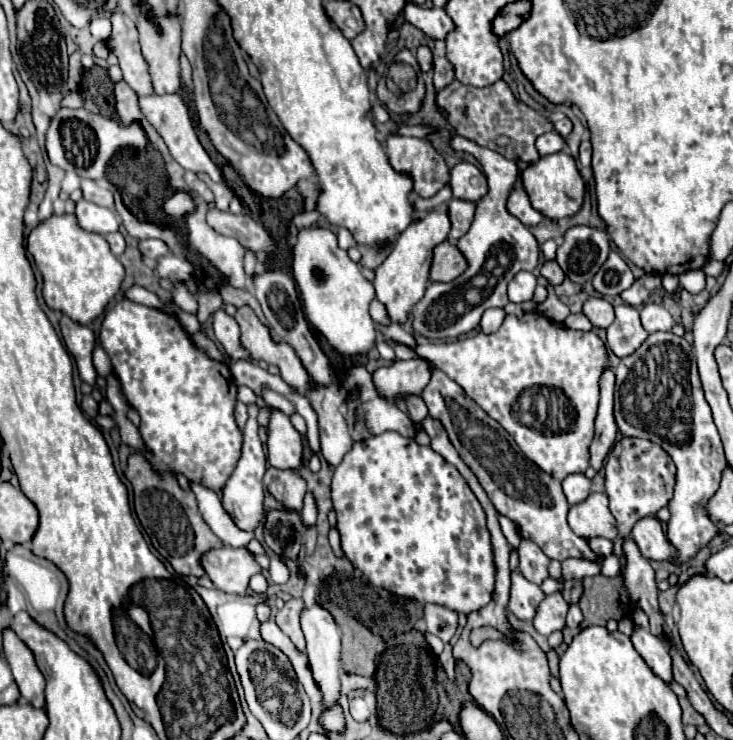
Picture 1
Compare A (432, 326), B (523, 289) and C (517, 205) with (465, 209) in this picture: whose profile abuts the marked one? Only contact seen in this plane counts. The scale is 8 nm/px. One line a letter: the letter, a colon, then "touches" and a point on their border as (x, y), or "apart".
A: touches (470, 225)
B: apart
C: apart

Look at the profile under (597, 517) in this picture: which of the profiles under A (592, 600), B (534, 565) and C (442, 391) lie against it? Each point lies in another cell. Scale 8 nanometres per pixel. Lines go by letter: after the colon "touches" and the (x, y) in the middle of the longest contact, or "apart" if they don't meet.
A: apart
B: apart
C: touches (571, 527)

